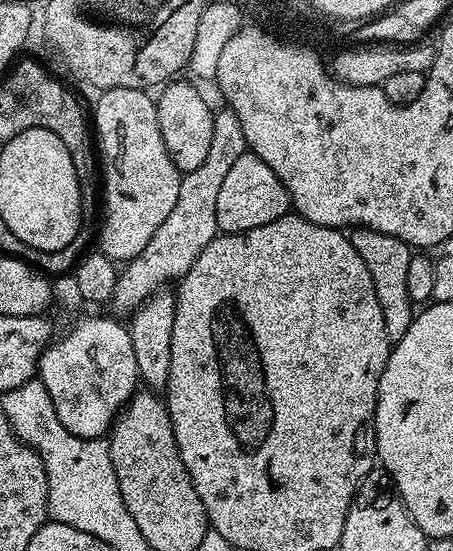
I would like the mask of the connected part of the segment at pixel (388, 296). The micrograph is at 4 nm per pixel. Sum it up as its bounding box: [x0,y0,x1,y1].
[349,227,413,341]

